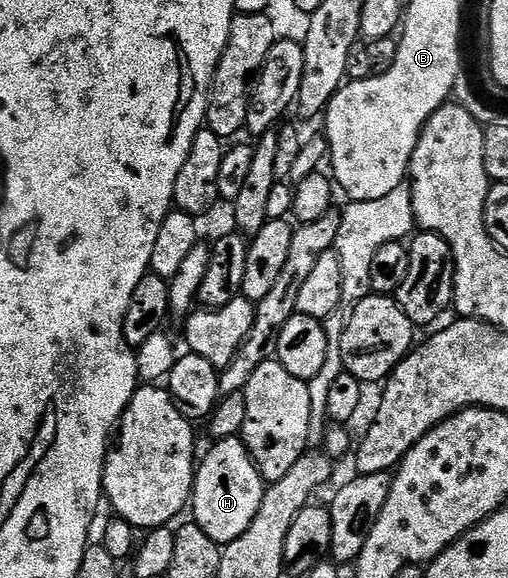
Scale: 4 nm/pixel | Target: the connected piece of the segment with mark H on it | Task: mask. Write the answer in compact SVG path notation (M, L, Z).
M241 438L220 439L213 446L203 459L201 456L196 467L192 519L212 541L225 545L236 541L236 537L252 525L252 517L256 517L256 509L260 509L264 480Z

